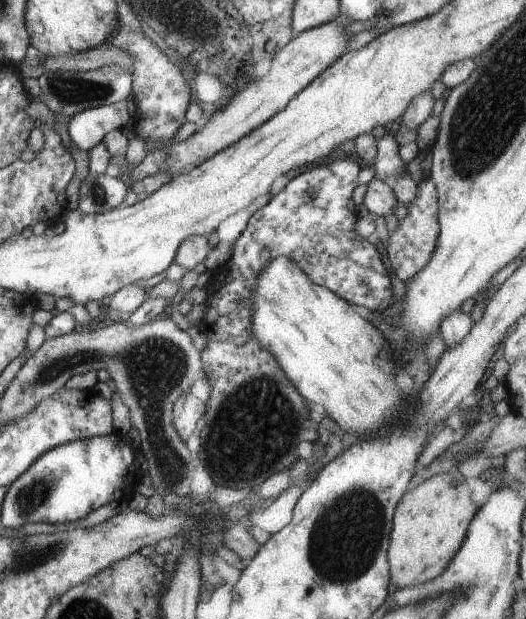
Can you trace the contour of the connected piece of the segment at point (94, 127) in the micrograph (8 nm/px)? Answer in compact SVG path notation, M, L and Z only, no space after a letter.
M126 101L85 109L68 118L69 136L79 149L89 152L107 133L124 129L130 118Z

